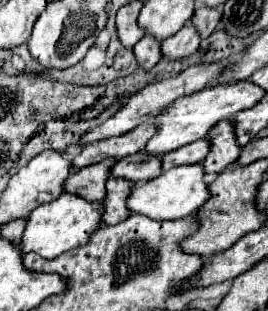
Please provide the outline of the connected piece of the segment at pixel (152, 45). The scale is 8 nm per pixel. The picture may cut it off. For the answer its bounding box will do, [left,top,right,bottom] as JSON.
[134,35,160,71]

